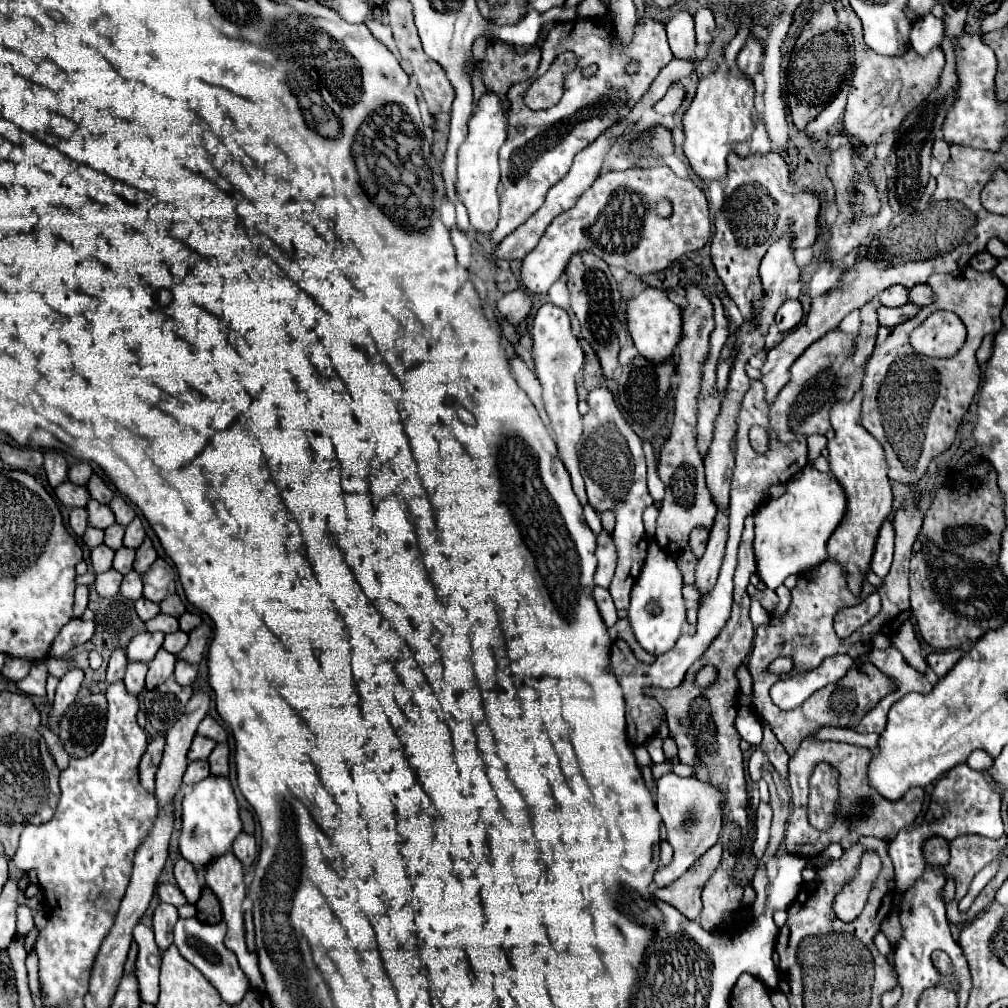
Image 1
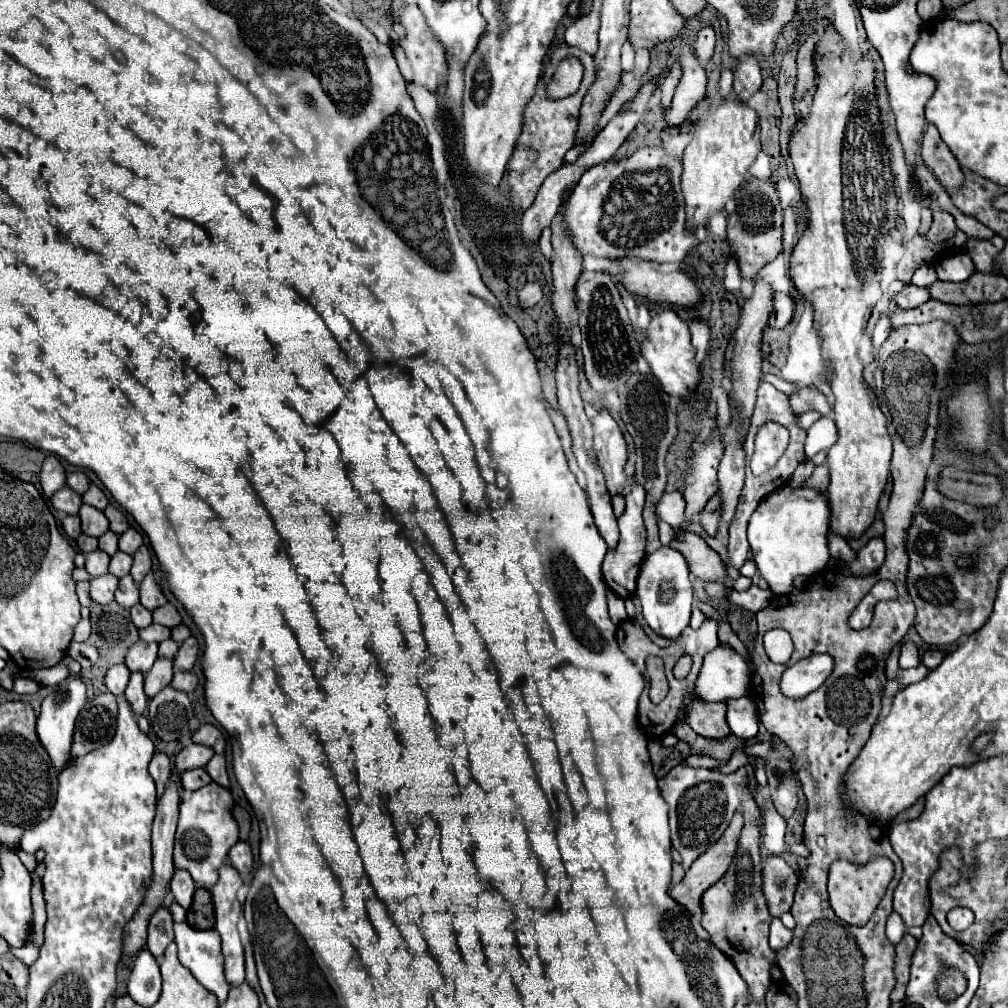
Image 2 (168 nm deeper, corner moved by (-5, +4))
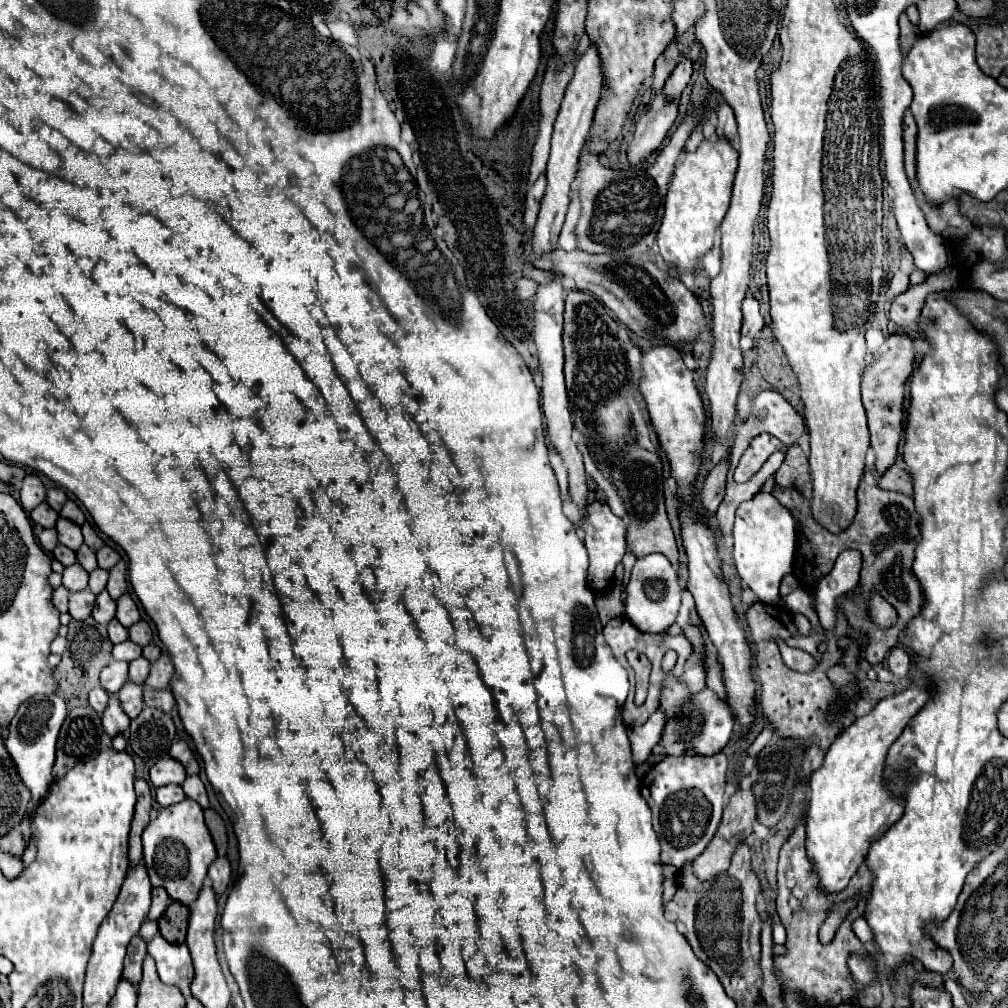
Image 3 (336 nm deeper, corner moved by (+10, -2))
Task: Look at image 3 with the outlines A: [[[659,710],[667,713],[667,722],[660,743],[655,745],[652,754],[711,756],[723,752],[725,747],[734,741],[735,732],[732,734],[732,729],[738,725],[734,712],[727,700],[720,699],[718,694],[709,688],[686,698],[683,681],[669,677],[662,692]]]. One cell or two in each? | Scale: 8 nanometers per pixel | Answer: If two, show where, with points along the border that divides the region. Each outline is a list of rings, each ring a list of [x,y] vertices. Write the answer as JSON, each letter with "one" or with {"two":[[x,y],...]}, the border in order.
{"A":"one"}

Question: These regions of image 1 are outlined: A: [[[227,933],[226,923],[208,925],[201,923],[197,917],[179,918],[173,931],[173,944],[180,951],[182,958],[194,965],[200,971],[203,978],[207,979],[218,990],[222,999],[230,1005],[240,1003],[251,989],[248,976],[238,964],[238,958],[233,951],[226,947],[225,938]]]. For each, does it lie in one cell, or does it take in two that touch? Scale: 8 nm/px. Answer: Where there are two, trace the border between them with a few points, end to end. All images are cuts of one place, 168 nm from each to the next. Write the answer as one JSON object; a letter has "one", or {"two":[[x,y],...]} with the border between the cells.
{"A":"one"}

